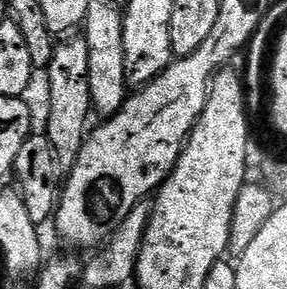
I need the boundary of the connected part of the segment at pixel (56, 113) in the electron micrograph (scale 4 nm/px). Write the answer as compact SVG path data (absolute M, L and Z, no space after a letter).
M73 37L58 41L54 45L51 64L47 67L47 74L49 74L49 127L47 127L47 133L57 153L57 165L65 172L73 169L77 153L83 148L87 137L87 127L90 125L89 114L91 115L93 110L87 80L87 44L84 37Z

